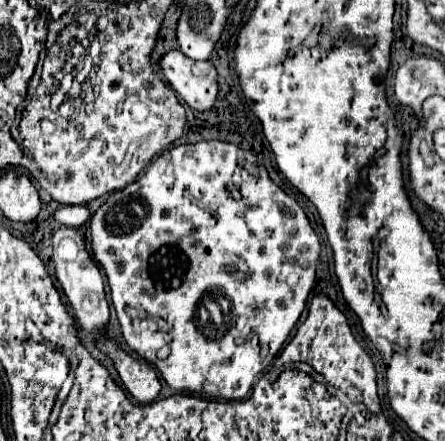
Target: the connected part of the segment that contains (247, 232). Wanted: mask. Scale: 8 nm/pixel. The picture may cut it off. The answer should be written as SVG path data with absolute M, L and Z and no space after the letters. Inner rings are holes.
M201 141L193 145L171 147L167 153L159 155L131 185L111 193L109 199L89 219L89 227L93 257L107 275L107 283L111 287L111 301L117 311L123 339L129 349L133 349L143 361L155 367L173 391L206 394L227 401L243 399L257 383L257 377L267 369L267 365L289 339L313 289L315 267L321 253L319 237L313 231L301 205L269 179L267 169L257 161L251 151L239 149L237 145L225 141Z

